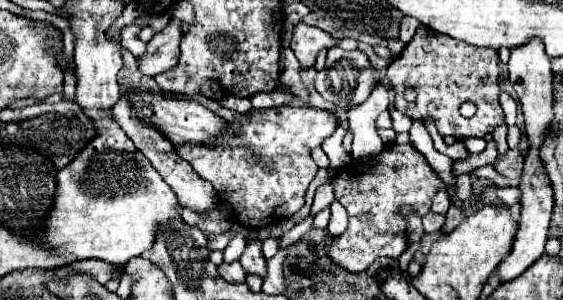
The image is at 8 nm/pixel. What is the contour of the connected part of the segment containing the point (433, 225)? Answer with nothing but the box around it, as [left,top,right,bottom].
[422,211,446,233]

